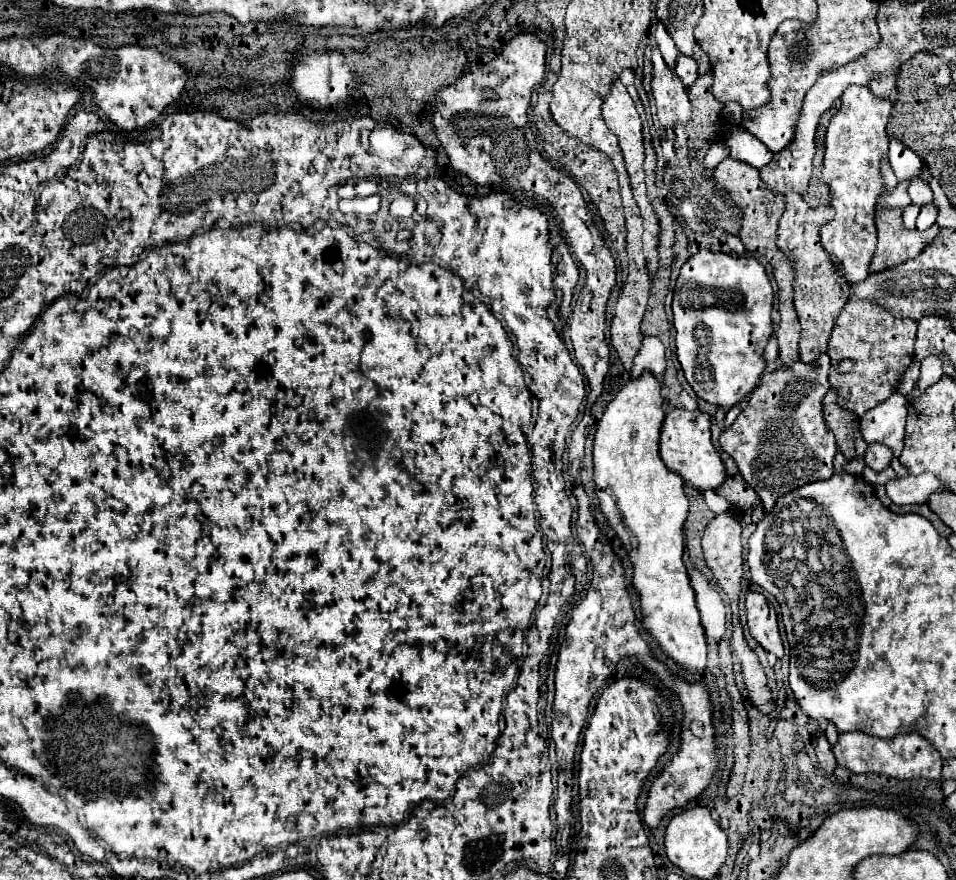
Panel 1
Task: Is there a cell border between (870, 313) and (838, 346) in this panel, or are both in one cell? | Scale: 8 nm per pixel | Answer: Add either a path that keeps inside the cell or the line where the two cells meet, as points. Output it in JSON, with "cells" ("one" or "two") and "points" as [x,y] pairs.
{"cells":"one","points":[[851,340]]}

